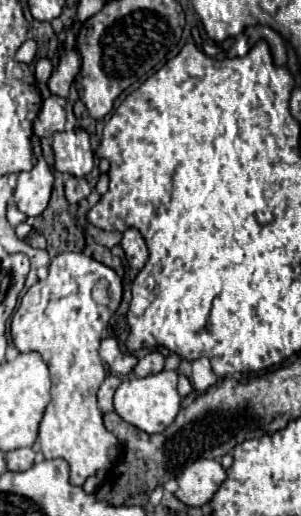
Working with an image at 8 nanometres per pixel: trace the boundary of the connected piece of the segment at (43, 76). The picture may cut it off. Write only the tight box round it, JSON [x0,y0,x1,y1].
[34,59,52,99]

